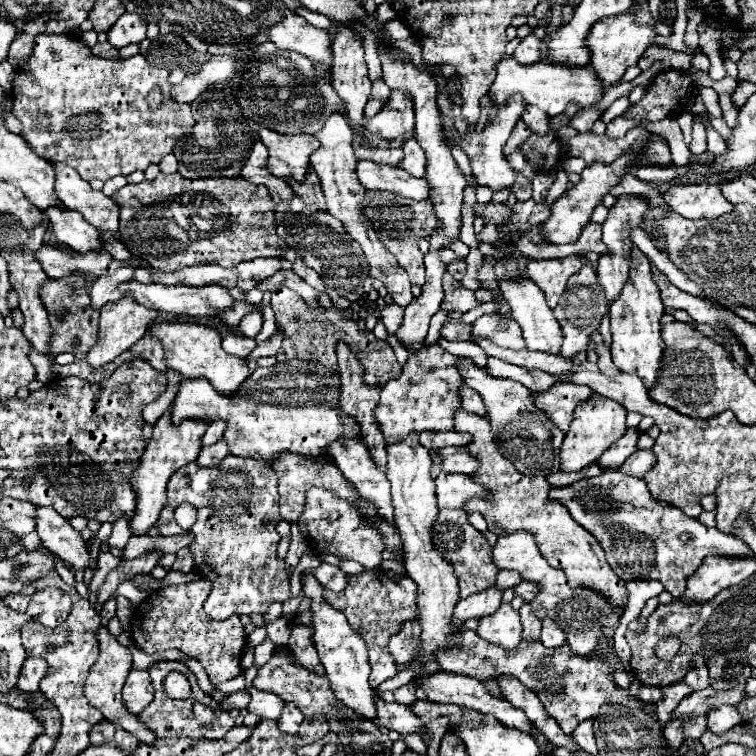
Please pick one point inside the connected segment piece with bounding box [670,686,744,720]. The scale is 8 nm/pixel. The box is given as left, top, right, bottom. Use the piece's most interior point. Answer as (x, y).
(697, 703)

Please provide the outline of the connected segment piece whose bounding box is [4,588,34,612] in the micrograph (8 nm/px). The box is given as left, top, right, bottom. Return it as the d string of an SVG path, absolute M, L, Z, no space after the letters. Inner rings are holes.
M26 588L26 592L22 594L14 594L14 596L6 596L6 604L10 604L10 608L14 608L16 612L26 612L28 608L28 602L30 602L30 596L34 594L32 588Z

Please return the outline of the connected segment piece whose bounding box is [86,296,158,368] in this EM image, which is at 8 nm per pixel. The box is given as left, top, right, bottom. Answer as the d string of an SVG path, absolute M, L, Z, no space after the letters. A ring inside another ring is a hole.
M122 296L116 302L106 304L100 310L100 324L98 324L98 334L96 334L96 344L90 346L86 360L92 368L100 368L106 362L112 362L118 354L122 354L124 350L128 350L136 340L140 340L146 334L146 328L150 328L150 320L156 320L158 312L150 310L150 308L142 308L140 304L134 304L134 300L130 300L130 296Z

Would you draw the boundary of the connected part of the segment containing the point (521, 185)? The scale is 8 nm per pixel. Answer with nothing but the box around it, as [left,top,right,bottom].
[514,174,532,202]

